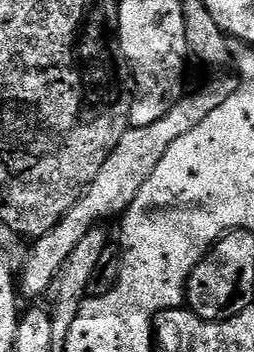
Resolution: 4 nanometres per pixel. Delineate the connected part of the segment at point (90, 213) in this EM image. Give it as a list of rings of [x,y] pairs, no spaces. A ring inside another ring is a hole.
[[[201,89],[197,97],[190,101],[182,100],[174,104],[167,116],[151,123],[151,127],[130,127],[123,139],[119,139],[115,151],[111,151],[107,163],[103,163],[99,175],[95,175],[91,187],[87,187],[85,194],[77,200],[75,207],[71,207],[71,211],[67,211],[67,215],[63,215],[63,219],[59,219],[59,223],[55,223],[55,227],[47,231],[47,235],[32,242],[33,250],[21,269],[21,275],[19,271],[20,296],[44,298],[51,287],[51,279],[55,279],[55,271],[63,267],[67,255],[71,255],[72,249],[83,240],[83,235],[87,235],[87,231],[98,228],[102,223],[109,223],[105,221],[112,217],[117,219],[124,215],[131,207],[135,195],[139,195],[139,187],[143,187],[155,167],[159,167],[159,159],[163,159],[167,147],[171,147],[171,143],[175,143],[179,135],[187,135],[187,131],[199,127],[199,123],[203,123],[203,119],[207,119],[211,111],[220,107],[222,100],[222,94],[217,94],[215,90]]]

